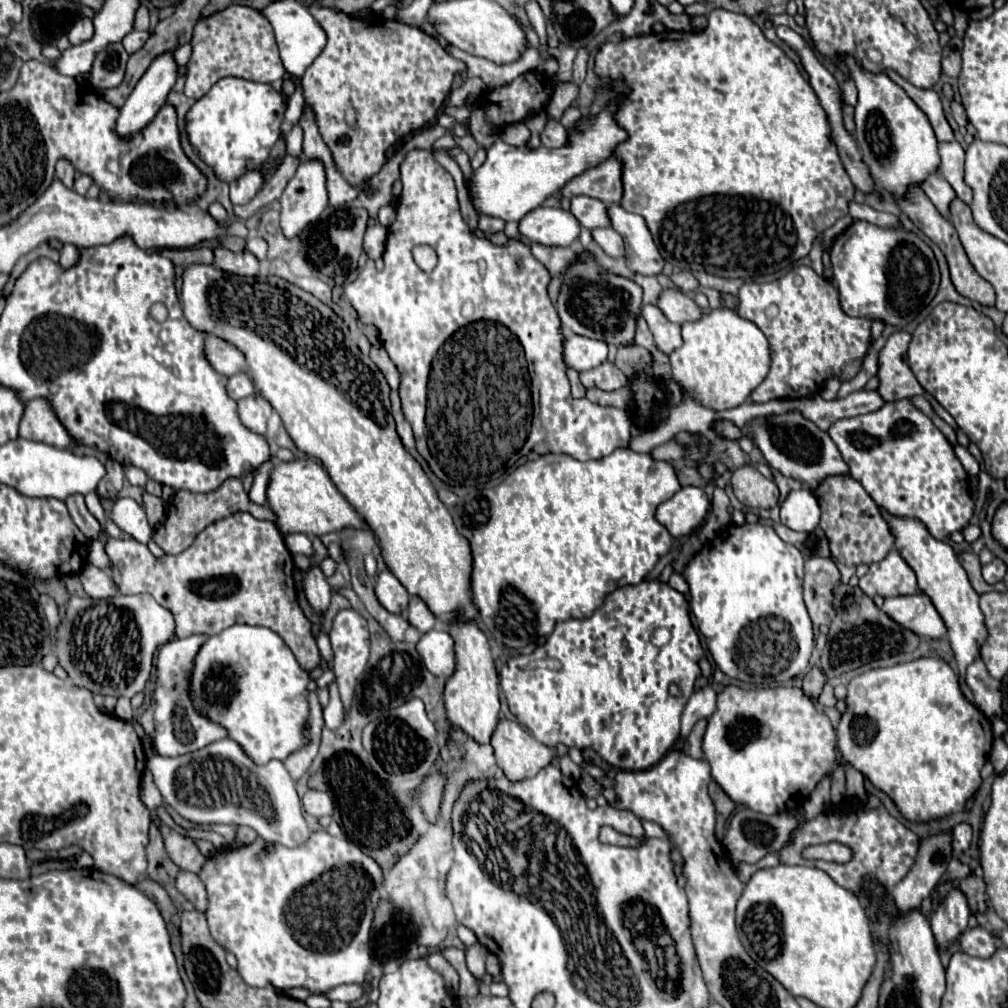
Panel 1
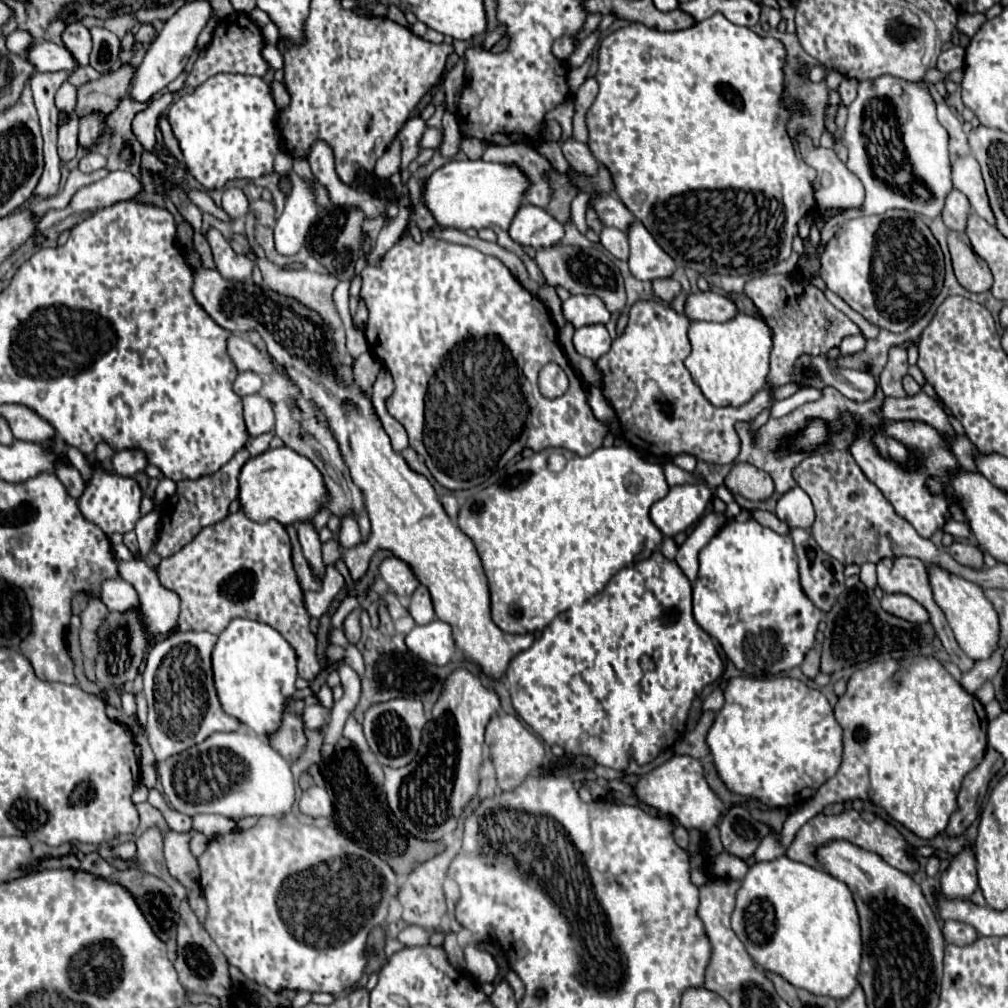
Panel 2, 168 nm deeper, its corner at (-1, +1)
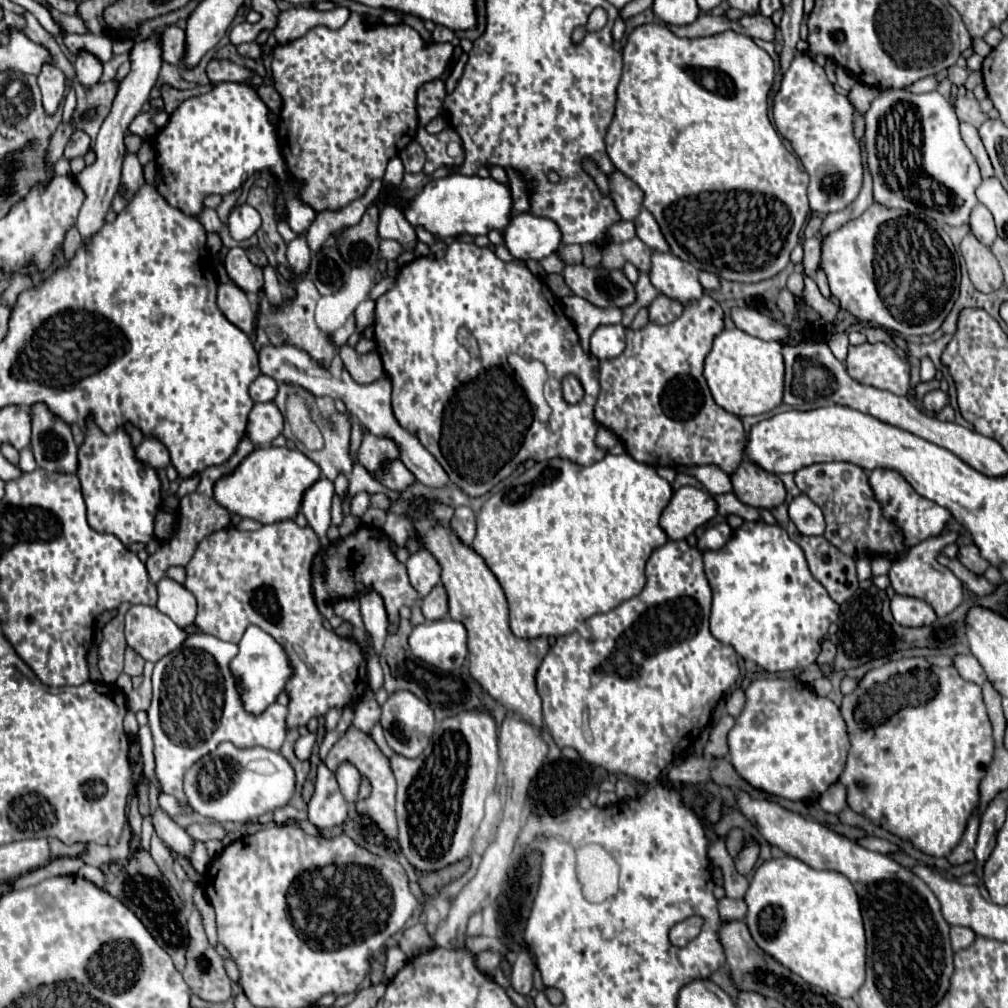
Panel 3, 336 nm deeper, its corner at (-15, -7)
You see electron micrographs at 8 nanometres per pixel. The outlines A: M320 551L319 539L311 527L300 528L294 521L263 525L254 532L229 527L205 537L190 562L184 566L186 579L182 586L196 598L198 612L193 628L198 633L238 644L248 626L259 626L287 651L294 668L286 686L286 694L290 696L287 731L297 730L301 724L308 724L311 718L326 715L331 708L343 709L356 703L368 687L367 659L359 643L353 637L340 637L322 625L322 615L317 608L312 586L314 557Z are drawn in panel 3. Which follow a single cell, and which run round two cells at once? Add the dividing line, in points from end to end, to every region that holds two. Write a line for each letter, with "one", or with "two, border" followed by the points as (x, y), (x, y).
A: one

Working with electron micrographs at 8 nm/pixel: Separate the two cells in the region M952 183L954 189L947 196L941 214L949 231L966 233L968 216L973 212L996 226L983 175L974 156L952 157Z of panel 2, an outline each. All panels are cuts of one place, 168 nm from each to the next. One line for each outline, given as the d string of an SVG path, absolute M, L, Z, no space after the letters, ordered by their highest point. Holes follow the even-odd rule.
M972 155L952 157L952 183L969 199L972 211L984 218L991 226L996 226L993 209L984 184L977 160Z
M953 189L947 196L941 218L949 231L966 233L968 216L973 213L969 199L959 190Z

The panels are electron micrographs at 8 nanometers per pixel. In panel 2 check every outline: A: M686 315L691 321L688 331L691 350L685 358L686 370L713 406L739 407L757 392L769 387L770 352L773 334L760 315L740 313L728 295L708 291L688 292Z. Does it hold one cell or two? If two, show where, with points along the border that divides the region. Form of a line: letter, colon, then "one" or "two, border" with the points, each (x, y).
A: two, border (740, 313), (733, 319), (721, 322), (709, 320), (691, 321)

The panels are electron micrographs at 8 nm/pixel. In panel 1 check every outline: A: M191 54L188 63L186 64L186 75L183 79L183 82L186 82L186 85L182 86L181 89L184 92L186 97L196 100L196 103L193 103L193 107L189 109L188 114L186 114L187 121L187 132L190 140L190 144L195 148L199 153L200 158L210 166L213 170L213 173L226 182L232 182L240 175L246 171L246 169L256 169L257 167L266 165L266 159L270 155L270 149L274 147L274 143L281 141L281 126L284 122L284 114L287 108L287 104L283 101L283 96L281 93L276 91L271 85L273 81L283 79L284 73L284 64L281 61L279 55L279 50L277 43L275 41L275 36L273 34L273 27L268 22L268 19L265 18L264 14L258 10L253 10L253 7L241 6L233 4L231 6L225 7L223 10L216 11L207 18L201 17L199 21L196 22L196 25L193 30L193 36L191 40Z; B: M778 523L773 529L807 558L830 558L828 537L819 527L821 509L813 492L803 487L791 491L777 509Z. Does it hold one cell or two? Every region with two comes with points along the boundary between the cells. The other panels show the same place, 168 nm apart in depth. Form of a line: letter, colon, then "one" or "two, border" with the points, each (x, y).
A: two, border (270, 84), (247, 80), (237, 76), (224, 76), (196, 100)
B: two, border (778, 523), (780, 522), (798, 531), (809, 531), (816, 526), (818, 527)

